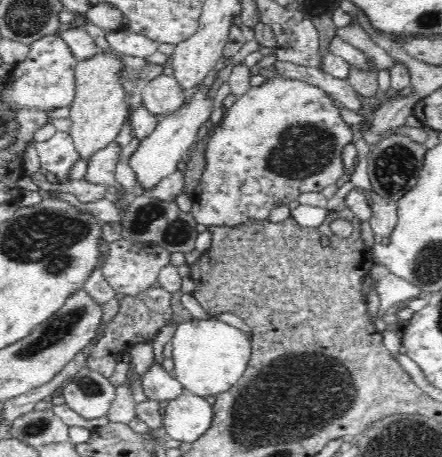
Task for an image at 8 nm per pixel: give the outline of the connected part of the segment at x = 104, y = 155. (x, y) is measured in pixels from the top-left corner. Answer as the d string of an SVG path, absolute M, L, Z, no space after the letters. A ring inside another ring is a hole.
M115 141L106 148L100 149L90 157L90 162L86 164L83 180L90 184L101 184L116 190L118 181L114 178L117 163L120 161L122 147Z

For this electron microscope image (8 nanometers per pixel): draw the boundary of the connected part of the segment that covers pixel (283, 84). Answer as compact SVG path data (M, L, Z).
M279 75L260 86L250 87L240 98L237 98L236 102L230 108L221 110L221 115L215 119L215 123L216 125L213 127L213 130L208 133L208 142L204 146L204 170L202 170L202 176L198 180L198 186L192 194L192 216L196 219L197 223L204 224L207 227L233 227L246 222L248 219L266 219L273 209L282 205L288 206L290 202L296 200L296 197L301 192L322 192L324 188L335 184L344 175L342 150L344 150L344 146L353 142L351 126L344 121L340 115L338 105L336 105L336 102L330 95L322 89L304 81L284 78Z

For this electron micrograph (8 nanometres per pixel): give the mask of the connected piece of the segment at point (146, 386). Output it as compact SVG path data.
M155 362L142 378L142 394L154 402L174 400L184 392L182 385L166 372L162 364Z

